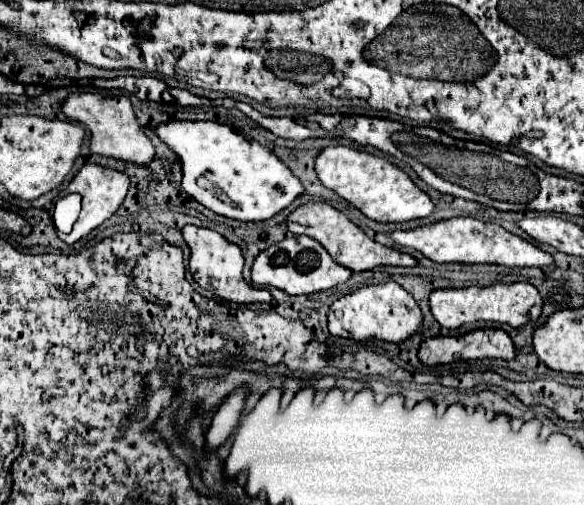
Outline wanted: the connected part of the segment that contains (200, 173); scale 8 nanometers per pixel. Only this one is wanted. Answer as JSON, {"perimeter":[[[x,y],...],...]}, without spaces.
{"perimeter":[[[171,121],[153,127],[181,161],[181,187],[217,215],[237,221],[265,221],[303,193],[301,181],[269,149],[217,121]]]}

